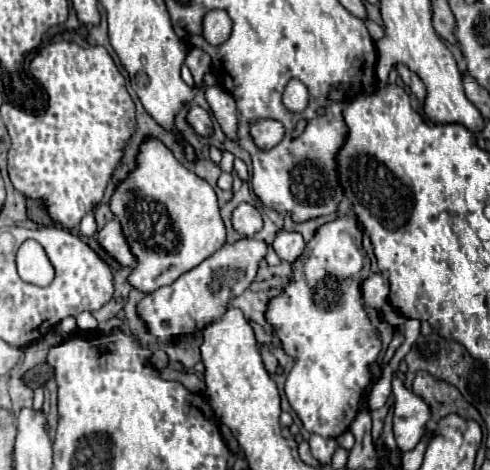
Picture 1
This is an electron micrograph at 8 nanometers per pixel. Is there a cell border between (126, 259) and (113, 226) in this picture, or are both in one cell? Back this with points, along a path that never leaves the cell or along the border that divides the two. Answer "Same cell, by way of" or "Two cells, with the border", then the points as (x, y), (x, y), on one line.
Same cell, by way of (117, 243)

